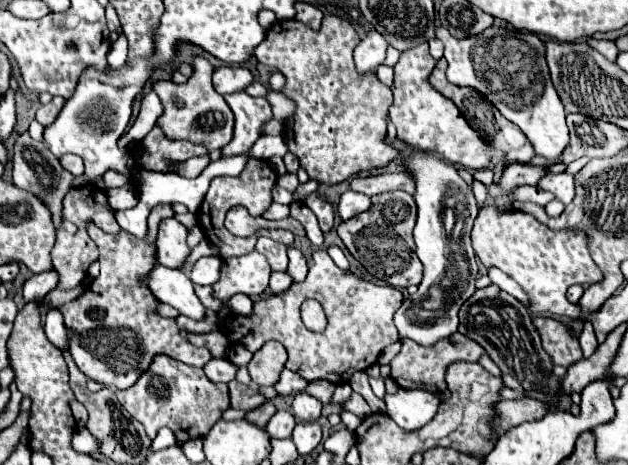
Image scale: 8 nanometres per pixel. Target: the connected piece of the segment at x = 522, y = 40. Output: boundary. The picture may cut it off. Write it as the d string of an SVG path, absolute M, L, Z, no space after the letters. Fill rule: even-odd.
M497 24L475 38L463 40L457 40L447 30L437 28L437 38L445 44L445 58L449 62L447 80L457 86L471 86L479 90L507 120L521 128L521 132L533 144L537 156L555 162L569 144L569 130L565 124L563 104L549 78L545 44L531 32L517 32L509 28L511 26ZM505 60L519 64L519 70L507 74Z

